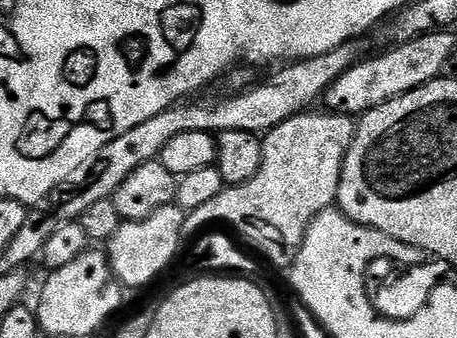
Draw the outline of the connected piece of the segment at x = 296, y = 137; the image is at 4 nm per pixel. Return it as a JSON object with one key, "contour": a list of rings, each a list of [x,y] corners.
{"contour":[[[315,112],[298,114],[267,131],[257,176],[245,184],[227,186],[203,207],[190,211],[183,225],[184,239],[190,240],[210,222],[224,222],[248,238],[273,265],[291,267],[311,221],[336,205],[343,161],[357,125],[354,117],[345,114],[311,113]]]}

